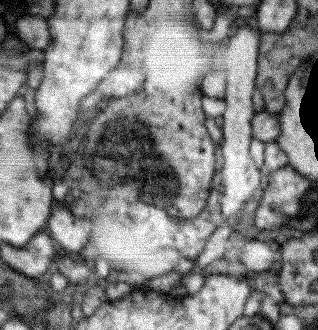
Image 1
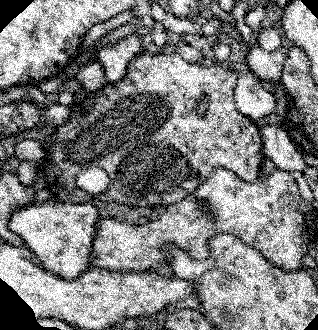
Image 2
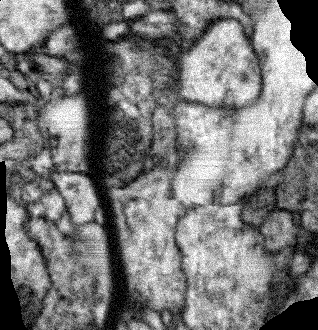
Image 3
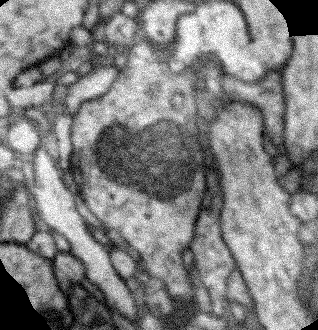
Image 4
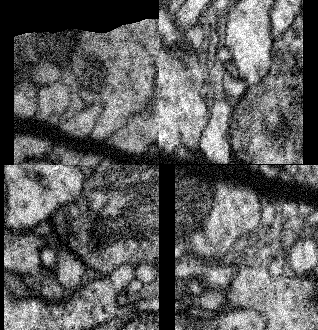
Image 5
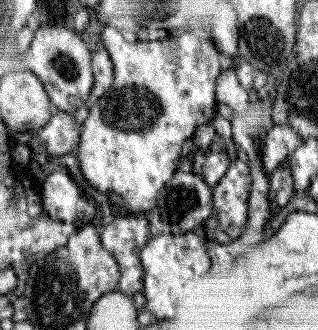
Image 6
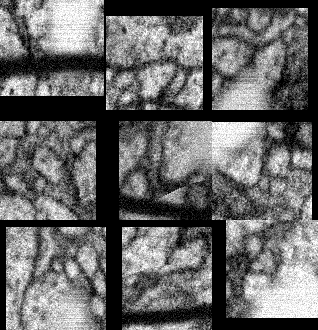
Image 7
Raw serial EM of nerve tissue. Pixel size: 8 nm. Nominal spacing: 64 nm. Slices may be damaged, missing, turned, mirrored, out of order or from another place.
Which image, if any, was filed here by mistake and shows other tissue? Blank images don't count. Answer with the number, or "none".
6

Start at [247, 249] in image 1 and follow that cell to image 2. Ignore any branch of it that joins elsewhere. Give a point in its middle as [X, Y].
[185, 5]

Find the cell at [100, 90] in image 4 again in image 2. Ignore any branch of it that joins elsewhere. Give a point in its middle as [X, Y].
[93, 75]

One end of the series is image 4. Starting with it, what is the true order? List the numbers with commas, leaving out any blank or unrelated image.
4, 1, 7, 3, 2, 5

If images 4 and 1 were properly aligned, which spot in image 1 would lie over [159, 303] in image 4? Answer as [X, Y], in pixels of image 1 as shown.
[211, 37]

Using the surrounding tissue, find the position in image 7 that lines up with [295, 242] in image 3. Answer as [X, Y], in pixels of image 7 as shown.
[244, 268]

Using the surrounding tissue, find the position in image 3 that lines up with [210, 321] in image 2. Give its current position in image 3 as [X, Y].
[266, 251]

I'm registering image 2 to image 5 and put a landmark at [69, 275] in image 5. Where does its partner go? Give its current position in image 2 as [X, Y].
[27, 152]

